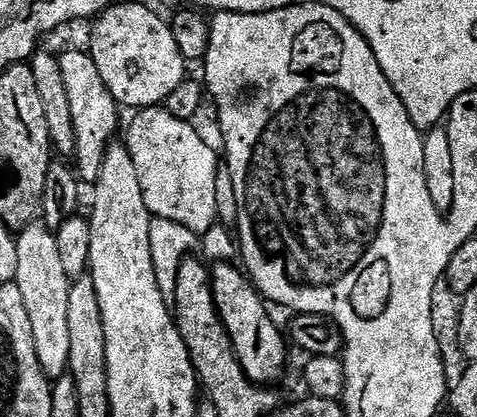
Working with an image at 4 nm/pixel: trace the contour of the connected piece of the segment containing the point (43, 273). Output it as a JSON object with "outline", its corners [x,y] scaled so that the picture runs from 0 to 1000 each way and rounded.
{"outline":[[[73,528],[36,564],[38,662],[34,681],[50,707],[50,739],[59,739],[59,770],[67,775],[67,815],[75,825],[75,854],[96,904],[119,911],[147,885],[143,854],[143,700],[149,667],[134,652],[126,624],[122,566],[86,530]]]}

